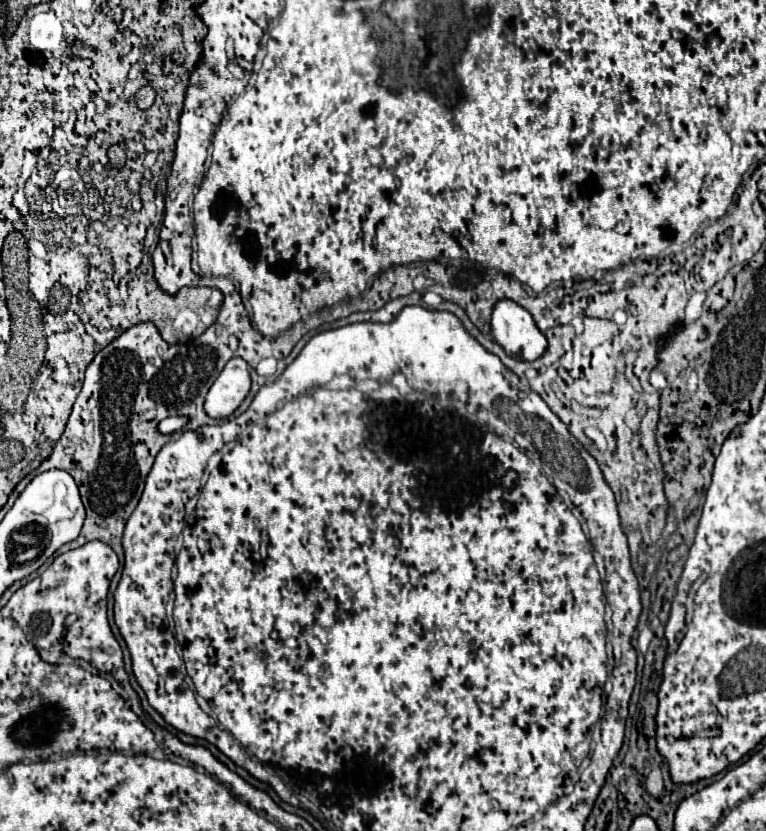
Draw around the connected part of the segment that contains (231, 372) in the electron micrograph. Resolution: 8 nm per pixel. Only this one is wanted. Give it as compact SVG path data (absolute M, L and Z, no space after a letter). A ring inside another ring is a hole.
M232 357L206 395L204 409L210 417L232 415L250 391L250 371L242 357Z

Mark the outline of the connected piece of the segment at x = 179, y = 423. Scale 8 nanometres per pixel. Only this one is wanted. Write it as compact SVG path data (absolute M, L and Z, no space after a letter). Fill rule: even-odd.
M168 417L168 419L164 419L162 423L160 423L160 431L162 433L174 433L174 431L178 431L178 429L182 429L184 425L188 423L188 417Z

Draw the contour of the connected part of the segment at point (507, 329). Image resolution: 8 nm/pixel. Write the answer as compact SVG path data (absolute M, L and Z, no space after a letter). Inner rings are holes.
M500 299L494 303L490 337L510 357L524 357L524 361L538 359L548 347L548 341L536 327L532 315L512 299Z

